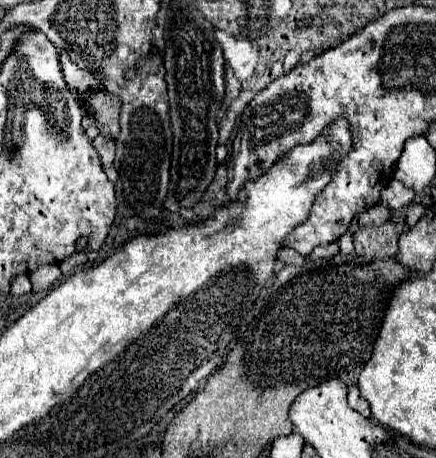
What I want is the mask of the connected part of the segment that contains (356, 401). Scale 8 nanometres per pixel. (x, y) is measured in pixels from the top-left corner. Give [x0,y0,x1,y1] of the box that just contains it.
[347,385,371,417]

